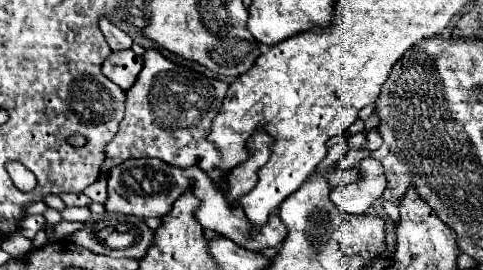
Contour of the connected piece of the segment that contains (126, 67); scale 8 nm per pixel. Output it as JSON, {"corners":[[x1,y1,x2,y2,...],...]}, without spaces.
{"corners":[[125,49,111,53,105,59,101,71,105,77,109,77,113,83,117,83,121,89,127,91,135,83,141,67,143,67,143,59,135,55,131,49]]}

